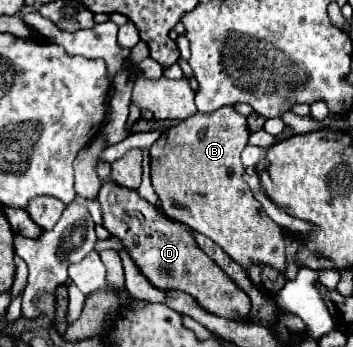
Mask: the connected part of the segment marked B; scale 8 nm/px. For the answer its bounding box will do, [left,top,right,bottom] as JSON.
[151,106,285,272]

